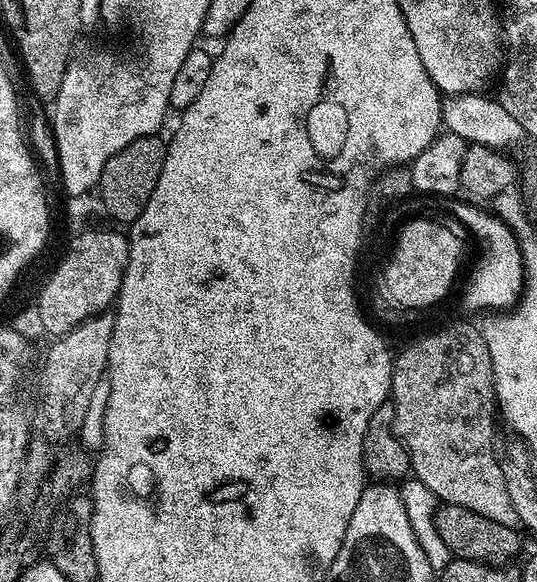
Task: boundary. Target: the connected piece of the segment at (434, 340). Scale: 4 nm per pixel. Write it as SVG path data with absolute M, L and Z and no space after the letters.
M448 326L445 330L436 330L433 334L424 334L417 342L412 342L401 354L395 355L392 363L392 392L390 401L394 408L392 432L406 448L412 465L411 473L433 493L441 503L458 508L466 508L478 516L486 516L486 520L494 520L497 524L519 527L518 512L514 512L514 504L510 501L508 482L504 478L504 467L498 461L498 446L496 450L496 418L498 422L498 403L496 388L492 376L492 361L490 348L486 348L486 340L481 336L479 329L473 326Z

